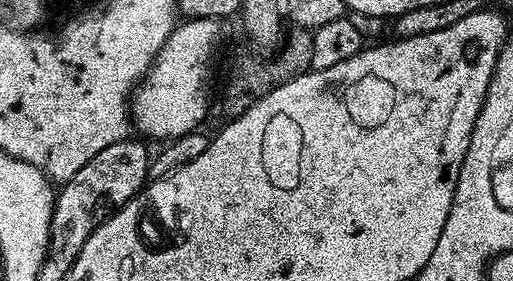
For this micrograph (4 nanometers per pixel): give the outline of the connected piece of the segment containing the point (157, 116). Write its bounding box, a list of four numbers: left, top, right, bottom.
[131,17,221,143]

